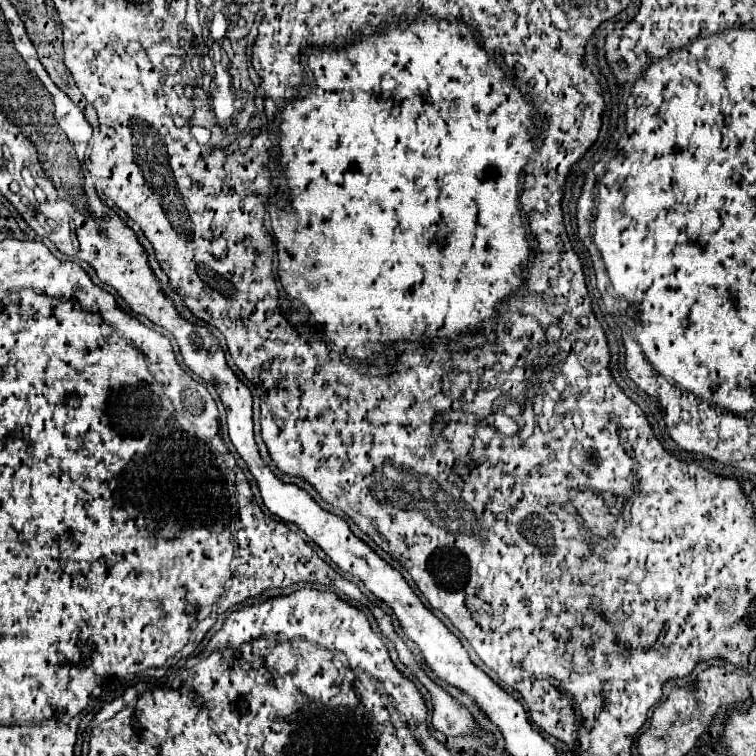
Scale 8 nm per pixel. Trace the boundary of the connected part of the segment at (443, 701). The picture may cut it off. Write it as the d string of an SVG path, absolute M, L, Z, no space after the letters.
M383 613L381 617L383 621L377 621L381 633L393 641L397 655L401 659L403 665L407 665L411 669L411 673L425 685L425 689L431 693L431 701L433 701L433 715L431 715L431 725L435 731L441 731L445 735L463 735L463 733L477 733L477 725L473 723L471 715L467 713L465 707L461 707L449 693L445 693L435 681L431 681L425 671L417 665L413 653L407 649L407 645L395 635L393 625L391 625L391 617Z

